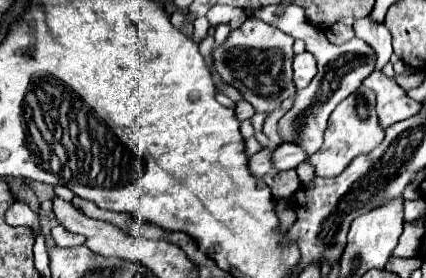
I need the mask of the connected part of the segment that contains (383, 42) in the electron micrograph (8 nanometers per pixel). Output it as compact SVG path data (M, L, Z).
M364 17L364 19L354 21L354 33L358 39L366 41L372 47L374 59L376 59L374 71L382 71L382 67L392 57L392 45L390 45L392 35L390 35L390 31L382 23L374 23L368 17Z

